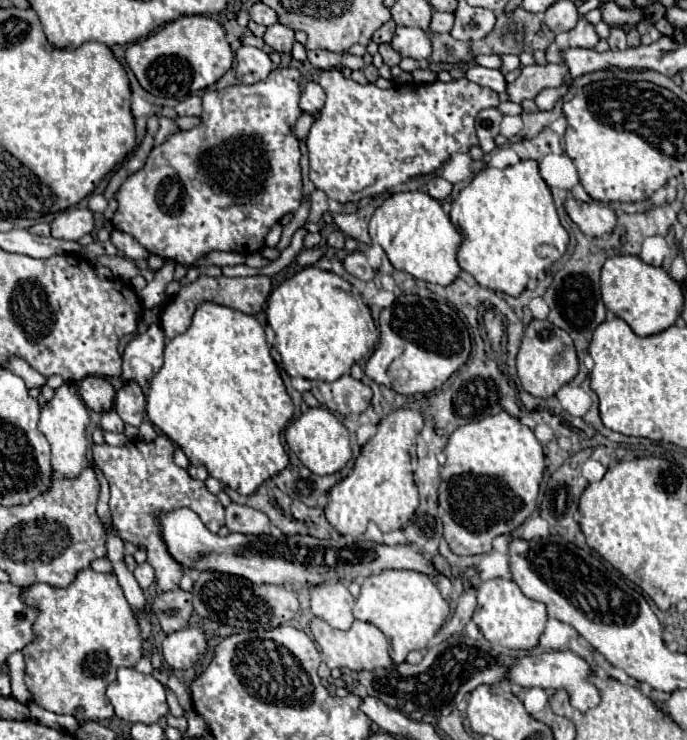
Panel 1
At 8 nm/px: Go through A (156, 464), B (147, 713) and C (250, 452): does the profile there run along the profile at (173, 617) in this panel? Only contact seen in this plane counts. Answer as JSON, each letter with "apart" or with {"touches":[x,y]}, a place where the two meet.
{"A":{"touches":[168,590]},"B":"apart","C":"apart"}

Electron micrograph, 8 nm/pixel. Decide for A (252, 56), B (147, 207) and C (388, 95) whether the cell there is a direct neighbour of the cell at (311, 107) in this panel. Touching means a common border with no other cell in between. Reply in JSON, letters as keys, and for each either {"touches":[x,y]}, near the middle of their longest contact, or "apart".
{"A":"apart","B":{"touches":[300,97]},"C":{"touches":[323,92]}}

